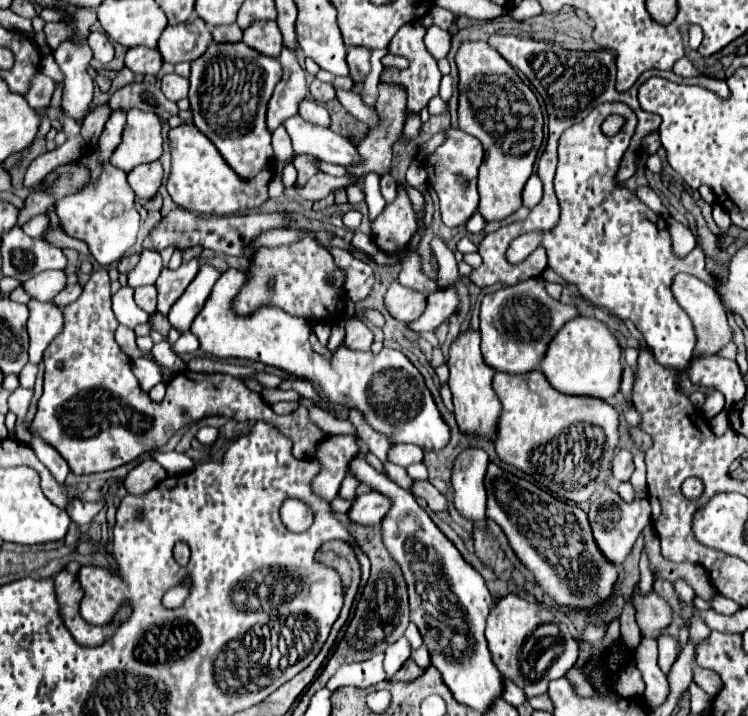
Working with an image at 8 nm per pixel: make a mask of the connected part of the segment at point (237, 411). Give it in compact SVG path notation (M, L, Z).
M100 269L90 275L82 295L64 307L64 331L44 351L44 367L46 367L44 395L38 401L38 411L30 429L34 435L40 435L60 451L60 455L68 461L70 469L76 475L100 473L126 465L146 451L160 449L168 441L168 435L172 437L178 431L178 427L184 427L208 415L226 415L236 421L272 421L286 437L292 439L292 454L302 456L302 460L314 454L320 441L324 441L324 437L330 437L310 419L310 411L306 405L300 405L296 411L288 415L276 415L272 407L264 403L256 391L250 391L238 377L230 377L224 373L192 373L192 371L178 373L168 383L166 397L160 403L154 403L148 397L148 393L140 389L130 367L130 357L122 353L122 349L114 341L116 327L118 323L110 307L110 277L106 269Z

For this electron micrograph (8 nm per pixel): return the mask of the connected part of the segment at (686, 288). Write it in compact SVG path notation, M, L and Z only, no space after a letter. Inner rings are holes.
M678 275L674 285L672 285L672 291L674 291L674 297L678 299L678 303L682 305L682 309L690 315L694 327L696 327L696 335L698 335L698 345L696 345L696 351L693 352L693 358L696 355L710 355L710 353L718 353L728 341L732 341L732 331L728 327L728 321L726 321L726 311L720 303L720 297L716 295L714 287L692 277L692 275Z

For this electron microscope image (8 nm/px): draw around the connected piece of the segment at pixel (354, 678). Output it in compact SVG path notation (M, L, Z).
M374 655L374 657L360 661L360 663L346 663L332 675L332 679L328 681L326 687L330 691L336 691L336 689L346 687L346 685L372 687L380 681L386 681L388 675L384 673L382 661L384 661L384 655Z

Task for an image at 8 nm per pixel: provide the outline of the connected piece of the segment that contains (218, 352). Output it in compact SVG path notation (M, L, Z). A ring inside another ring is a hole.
M228 269L218 279L208 303L192 323L192 333L198 335L200 347L220 359L238 357L252 359L292 373L294 377L318 383L332 403L344 403L364 413L366 421L390 441L414 443L422 449L442 449L450 441L448 425L442 421L438 407L424 385L422 375L410 359L394 349L382 349L378 355L370 351L352 351L340 347L332 361L314 353L308 343L308 321L284 313L272 305L250 313L248 317L234 311L234 297L246 283L246 273Z

